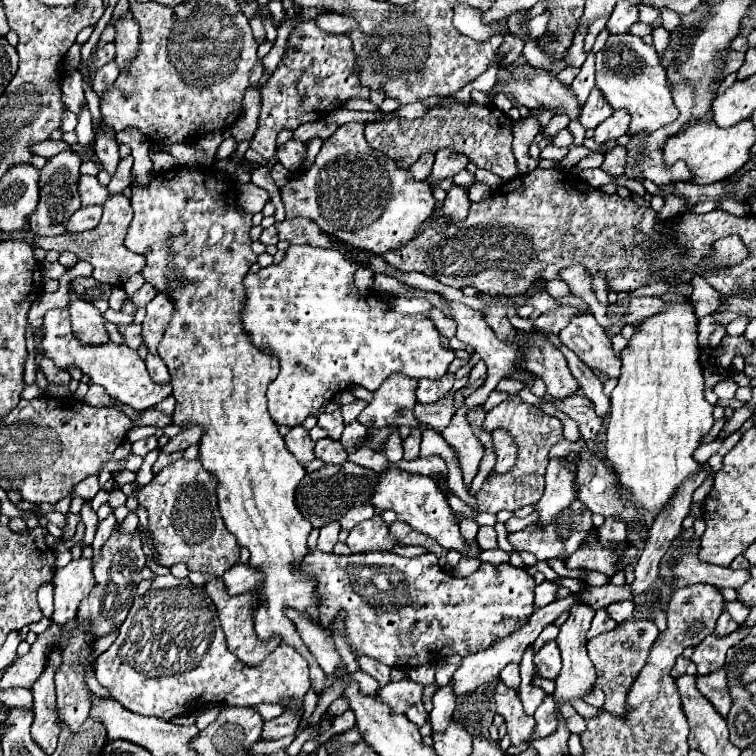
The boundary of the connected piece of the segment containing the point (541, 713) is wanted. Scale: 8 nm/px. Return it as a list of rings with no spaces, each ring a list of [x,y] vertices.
[[[547,694],[545,700],[541,702],[541,706],[537,708],[535,720],[537,720],[535,738],[549,736],[549,734],[555,730],[555,704],[553,704],[553,698],[551,698],[549,694]]]

